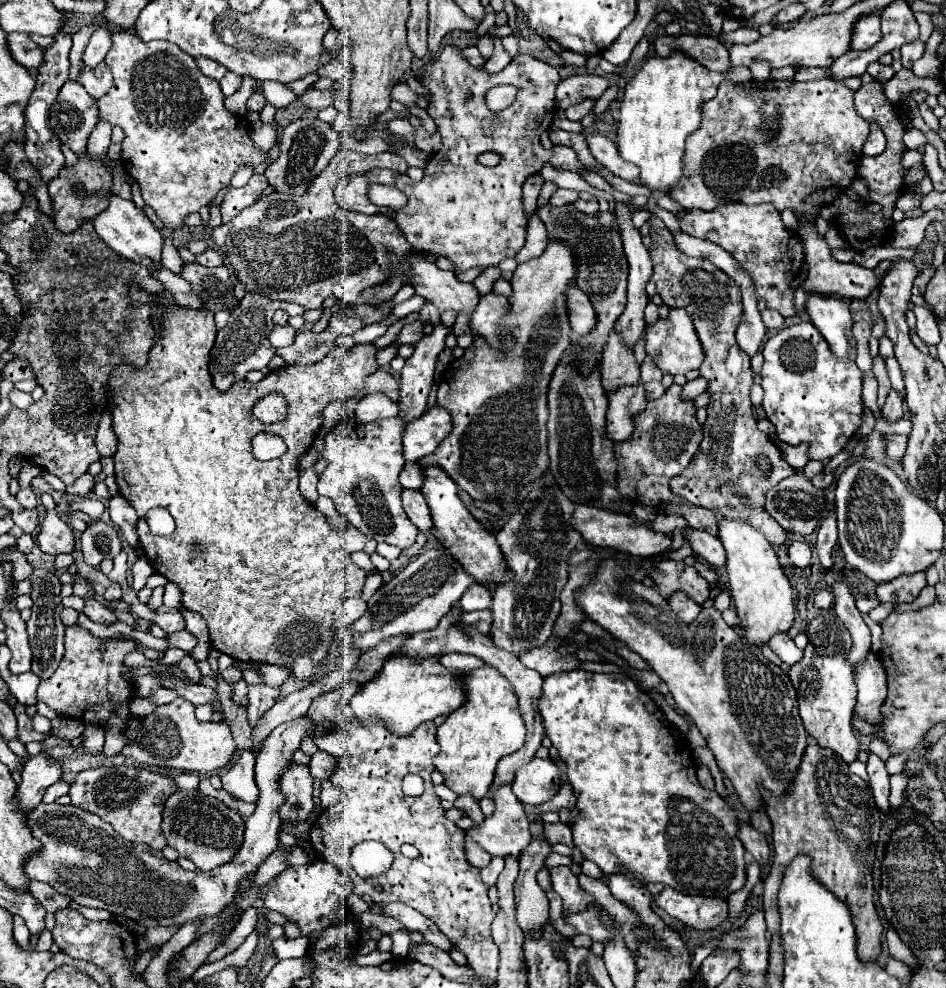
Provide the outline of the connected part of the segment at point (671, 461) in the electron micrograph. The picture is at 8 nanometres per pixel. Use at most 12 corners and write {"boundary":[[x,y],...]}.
{"boundary":[[672,384],[614,446],[632,504],[716,534],[718,516],[668,486],[702,442],[692,400]]}

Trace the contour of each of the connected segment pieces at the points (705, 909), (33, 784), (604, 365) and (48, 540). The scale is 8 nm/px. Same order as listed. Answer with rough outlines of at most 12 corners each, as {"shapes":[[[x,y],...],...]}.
{"shapes":[[[664,888],[658,908],[690,930],[718,928],[728,916],[720,898]],[[40,752],[28,758],[18,802],[28,810],[62,778],[62,764]],[[616,330],[604,348],[600,368],[608,392],[638,384],[634,352]],[[50,494],[38,546],[44,554],[72,554],[74,532],[56,514]]]}

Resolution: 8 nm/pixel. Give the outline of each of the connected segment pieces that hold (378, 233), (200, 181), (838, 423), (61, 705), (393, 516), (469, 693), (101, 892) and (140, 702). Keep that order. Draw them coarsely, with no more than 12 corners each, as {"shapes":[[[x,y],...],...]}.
{"shapes":[[[338,150],[306,196],[214,228],[246,290],[352,304],[408,256],[394,218],[348,212],[342,176],[408,170]],[[116,32],[100,116],[168,228],[266,160],[218,82]],[[814,324],[768,338],[762,408],[810,460],[862,424],[864,374]],[[66,630],[66,656],[38,700],[106,724],[132,698],[136,642]],[[396,418],[324,438],[320,496],[368,538],[406,550]],[[496,668],[466,674],[432,764],[458,796],[488,796],[526,726]],[[312,728],[256,756],[258,804],[230,864],[182,870],[74,806],[28,814],[26,874],[142,926],[220,914],[278,848],[278,778]],[[135,697],[129,702],[130,712],[144,717],[157,708],[148,697]]]}

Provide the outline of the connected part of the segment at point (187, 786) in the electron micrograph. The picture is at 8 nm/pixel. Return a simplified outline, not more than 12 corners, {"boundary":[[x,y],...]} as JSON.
{"boundary":[[183,773],[171,778],[179,790],[198,789],[199,777]]}

